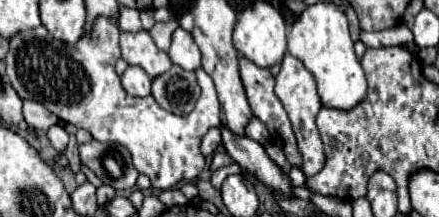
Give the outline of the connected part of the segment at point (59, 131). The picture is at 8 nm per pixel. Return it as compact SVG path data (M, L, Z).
M54 125L48 129L48 139L54 147L58 147L60 151L64 151L64 147L68 145L68 133L62 125Z

